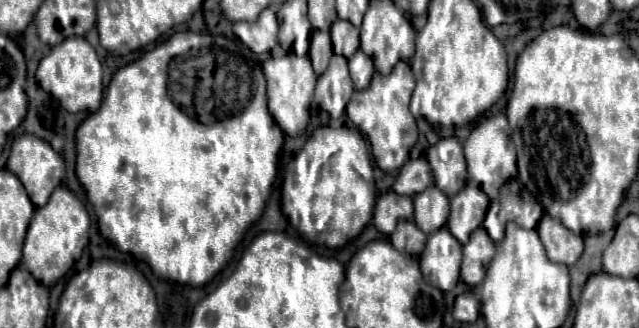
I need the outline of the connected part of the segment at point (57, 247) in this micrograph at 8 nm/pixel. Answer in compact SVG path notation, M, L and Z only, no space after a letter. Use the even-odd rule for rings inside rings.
M59 185L45 207L35 209L31 225L27 229L23 244L21 265L43 285L55 285L81 257L89 243L89 215L85 205L75 197L71 189Z

